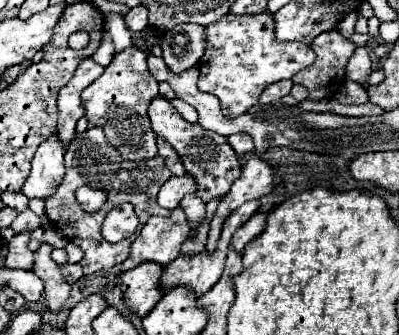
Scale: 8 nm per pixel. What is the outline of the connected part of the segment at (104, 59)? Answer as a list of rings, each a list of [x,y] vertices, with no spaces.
[[[105,31],[103,34],[103,41],[101,41],[101,45],[99,45],[99,49],[93,53],[93,59],[99,63],[99,65],[103,65],[103,67],[107,67],[109,63],[112,61],[113,56],[115,54],[114,43],[110,34]]]

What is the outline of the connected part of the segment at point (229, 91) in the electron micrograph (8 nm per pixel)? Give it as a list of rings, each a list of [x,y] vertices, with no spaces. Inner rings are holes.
[[[225,15],[207,27],[207,49],[199,61],[199,89],[213,93],[221,101],[225,117],[237,117],[249,107],[257,105],[263,89],[275,81],[291,79],[295,73],[315,61],[309,45],[299,41],[277,41],[273,37],[273,17],[259,15]]]

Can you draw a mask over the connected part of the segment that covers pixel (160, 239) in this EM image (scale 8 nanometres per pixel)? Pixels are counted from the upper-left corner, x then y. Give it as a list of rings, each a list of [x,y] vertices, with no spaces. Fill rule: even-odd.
[[[175,207],[169,217],[149,217],[143,225],[139,237],[131,245],[129,257],[123,261],[121,271],[133,269],[143,261],[155,261],[159,265],[167,265],[177,259],[181,251],[181,243],[189,237],[189,221],[185,211]]]

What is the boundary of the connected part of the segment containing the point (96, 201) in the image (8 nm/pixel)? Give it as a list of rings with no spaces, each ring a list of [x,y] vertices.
[[[85,185],[85,187],[77,189],[77,201],[81,203],[81,207],[85,211],[97,211],[105,203],[105,193],[101,193],[99,189],[91,189],[91,187]]]

